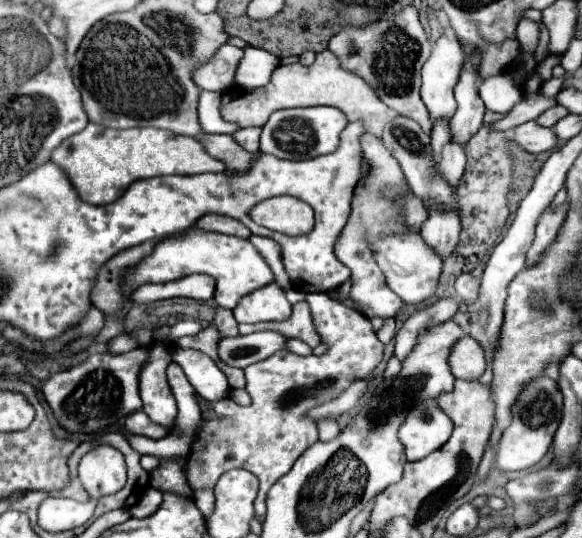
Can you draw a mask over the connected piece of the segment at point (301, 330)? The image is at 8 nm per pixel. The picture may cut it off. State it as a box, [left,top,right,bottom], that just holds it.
[240,302,320,348]

